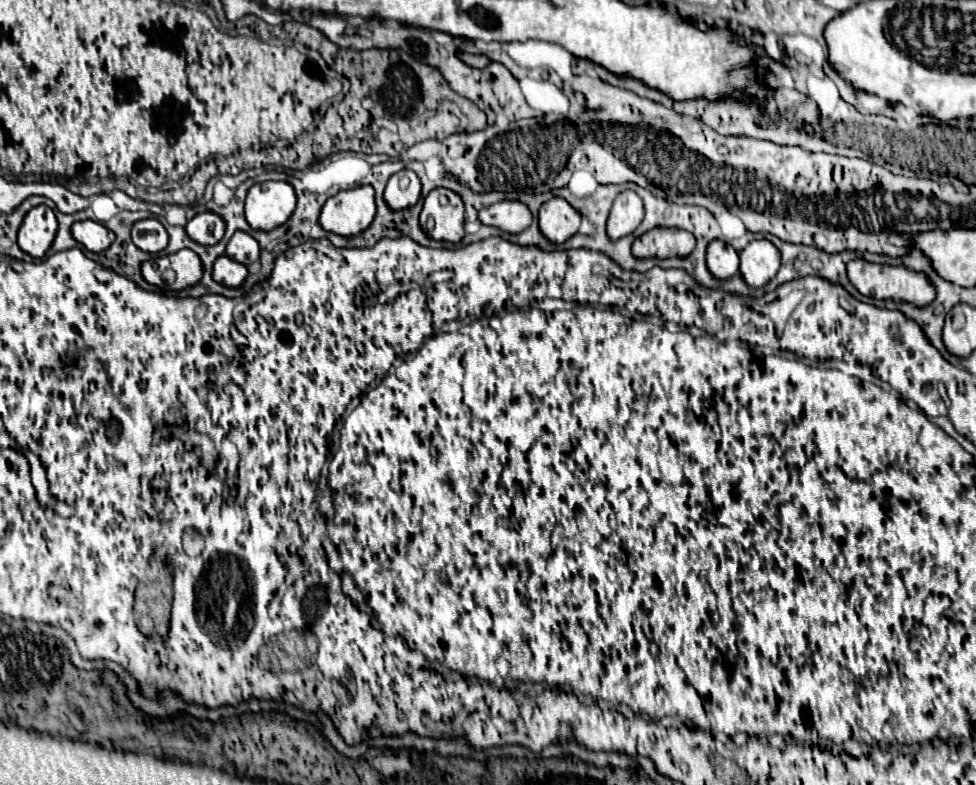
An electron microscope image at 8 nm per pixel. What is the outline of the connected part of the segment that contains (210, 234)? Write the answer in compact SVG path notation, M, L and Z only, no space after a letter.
M212 211L198 213L186 225L186 233L200 245L216 245L224 237L224 231L226 231L224 219Z

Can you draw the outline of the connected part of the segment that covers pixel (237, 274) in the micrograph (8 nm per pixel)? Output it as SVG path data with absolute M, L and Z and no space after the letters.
M220 255L214 261L214 269L212 269L212 279L226 285L226 287L238 287L248 275L248 269L244 265L238 265L236 261L228 259L226 255Z

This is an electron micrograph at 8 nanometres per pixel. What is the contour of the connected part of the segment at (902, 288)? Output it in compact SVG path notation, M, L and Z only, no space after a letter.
M854 259L848 265L848 277L862 295L872 295L876 299L898 299L898 301L912 301L914 305L928 305L936 297L936 287L932 285L926 273L916 273L902 265L900 267L874 265L864 259Z

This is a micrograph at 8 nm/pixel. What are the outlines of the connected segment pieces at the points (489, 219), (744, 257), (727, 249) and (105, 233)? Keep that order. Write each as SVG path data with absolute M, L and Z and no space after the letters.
M498 201L478 213L484 225L494 225L506 233L520 233L532 223L532 211L522 201Z
M768 239L750 241L740 253L740 273L750 287L764 287L780 269L780 251Z
M712 241L708 245L706 251L706 263L710 273L714 273L714 277L732 277L734 273L738 273L738 253L734 251L734 247L722 243L722 241Z
M78 221L72 225L74 239L84 245L92 253L100 253L108 249L114 241L114 233L96 221Z

